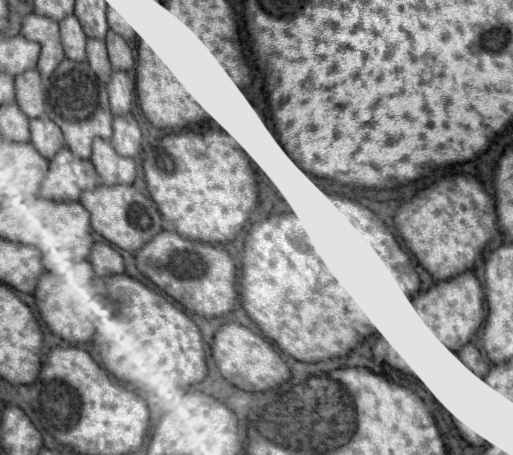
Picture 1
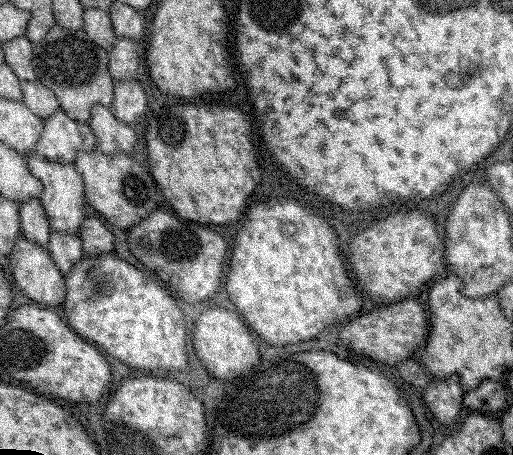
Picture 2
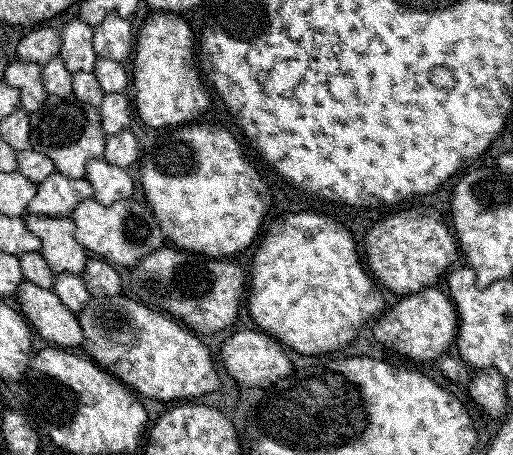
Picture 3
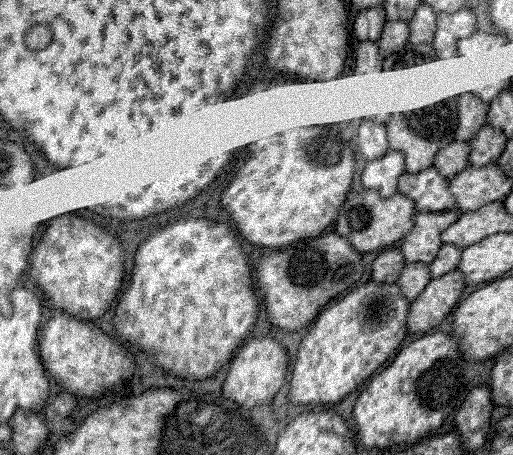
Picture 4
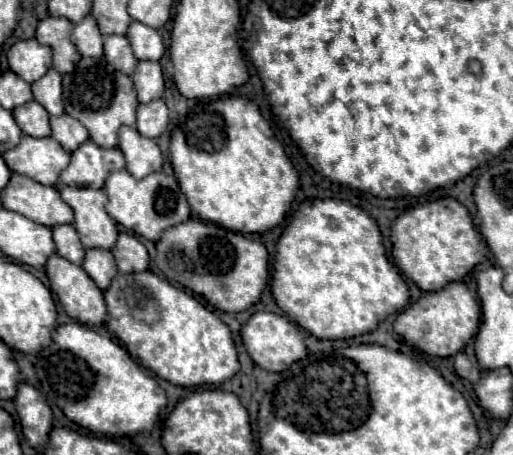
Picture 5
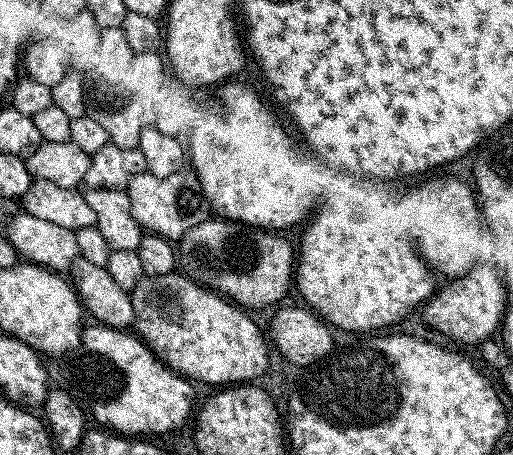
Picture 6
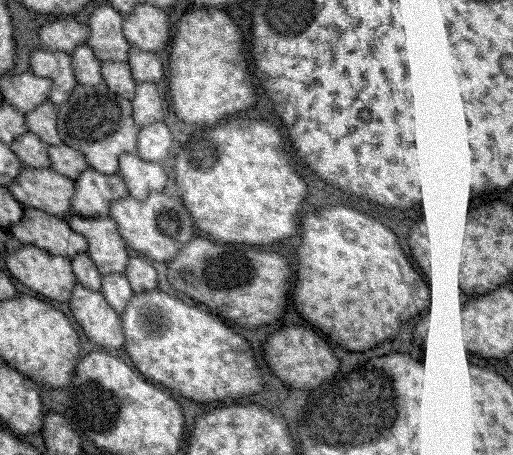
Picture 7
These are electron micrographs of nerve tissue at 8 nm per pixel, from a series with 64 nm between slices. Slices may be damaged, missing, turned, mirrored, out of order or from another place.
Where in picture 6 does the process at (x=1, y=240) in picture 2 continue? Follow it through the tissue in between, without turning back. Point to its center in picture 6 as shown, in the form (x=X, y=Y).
(x=49, y=244)

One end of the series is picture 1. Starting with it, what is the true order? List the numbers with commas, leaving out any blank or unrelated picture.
1, 2, 7, 4, 3, 5, 6

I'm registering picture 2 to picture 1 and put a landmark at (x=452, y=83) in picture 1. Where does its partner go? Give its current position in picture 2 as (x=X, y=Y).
(x=425, y=115)

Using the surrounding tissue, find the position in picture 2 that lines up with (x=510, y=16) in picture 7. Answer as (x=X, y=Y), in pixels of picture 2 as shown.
(x=460, y=29)

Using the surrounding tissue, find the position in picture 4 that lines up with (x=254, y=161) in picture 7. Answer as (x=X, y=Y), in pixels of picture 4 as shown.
(x=275, y=165)

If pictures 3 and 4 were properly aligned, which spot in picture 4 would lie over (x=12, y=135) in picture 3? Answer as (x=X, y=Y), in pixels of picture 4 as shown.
(x=472, y=120)

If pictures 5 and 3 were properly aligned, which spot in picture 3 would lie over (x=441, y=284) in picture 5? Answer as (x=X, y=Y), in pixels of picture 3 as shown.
(x=415, y=286)

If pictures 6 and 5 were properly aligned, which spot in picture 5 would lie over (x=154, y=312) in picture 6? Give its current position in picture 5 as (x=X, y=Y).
(x=128, y=310)

